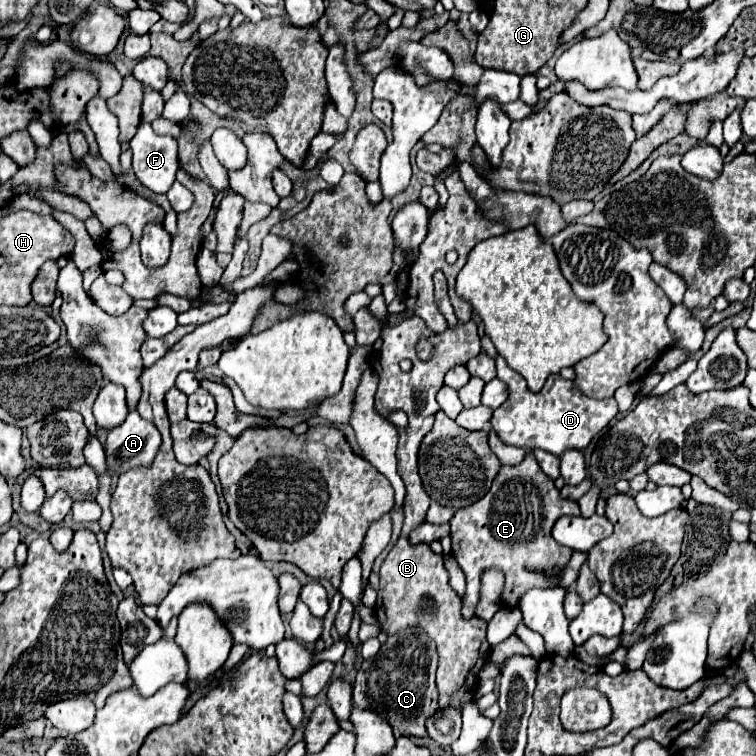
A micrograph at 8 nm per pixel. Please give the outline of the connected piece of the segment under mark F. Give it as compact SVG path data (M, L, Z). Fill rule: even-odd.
M141 122L135 138L130 141L133 150L133 172L139 182L155 194L165 194L179 172L177 140L173 136L155 134L151 124Z

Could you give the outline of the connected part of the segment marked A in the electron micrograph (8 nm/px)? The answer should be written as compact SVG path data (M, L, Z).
M133 410L123 424L111 428L107 434L105 454L113 478L123 474L123 470L129 470L131 466L147 466L147 462L155 458L159 442L161 434L155 424L139 418L139 412Z

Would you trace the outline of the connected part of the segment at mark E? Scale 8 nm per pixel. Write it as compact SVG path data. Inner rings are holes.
M531 450L527 452L521 464L501 466L485 498L463 510L457 510L455 518L451 518L449 522L451 524L449 536L453 544L453 558L467 576L467 590L461 598L463 618L471 618L475 614L479 598L479 578L485 566L497 566L503 572L507 572L501 604L509 608L517 606L519 596L523 596L523 590L535 586L539 588L557 586L557 580L545 578L539 572L527 572L527 566L559 572L569 562L571 550L559 546L551 538L551 528L559 520L559 516L579 516L579 504L561 498L553 480L547 478L539 468L539 464L535 462Z

